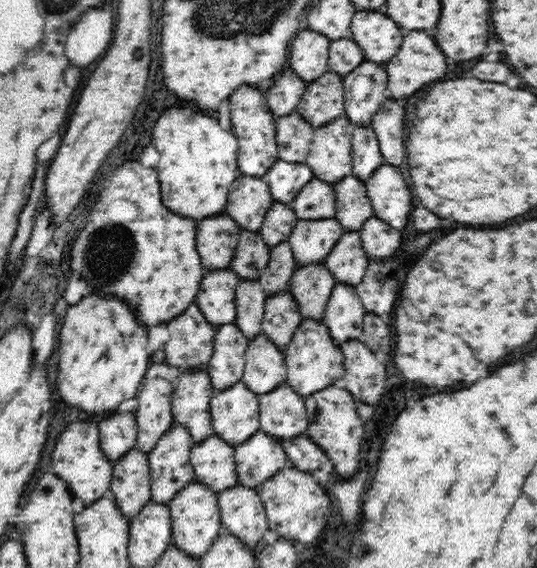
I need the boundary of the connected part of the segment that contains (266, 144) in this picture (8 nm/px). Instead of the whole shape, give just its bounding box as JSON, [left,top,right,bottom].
[229,84,278,176]

